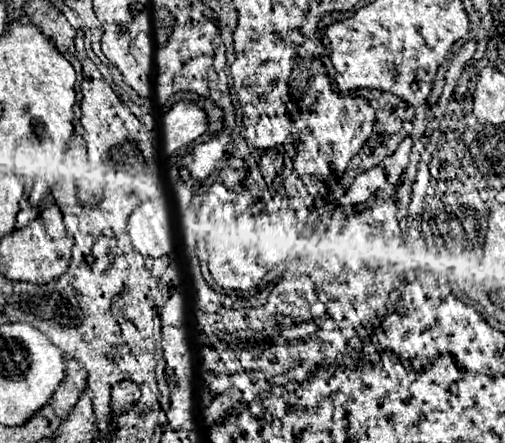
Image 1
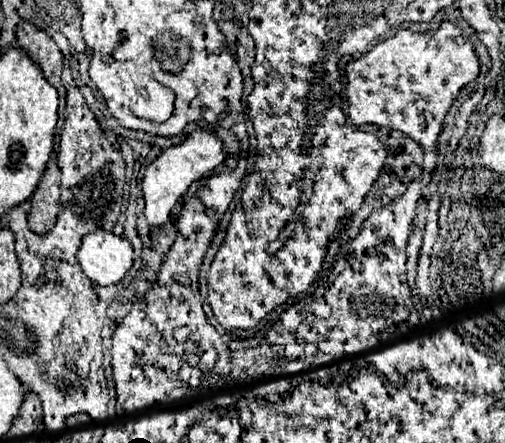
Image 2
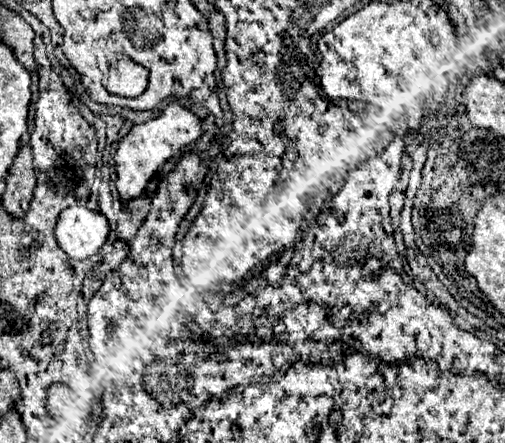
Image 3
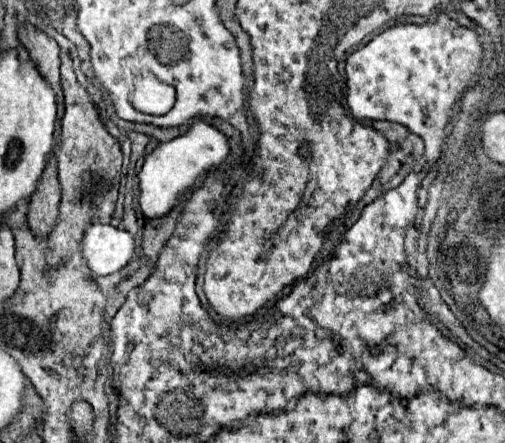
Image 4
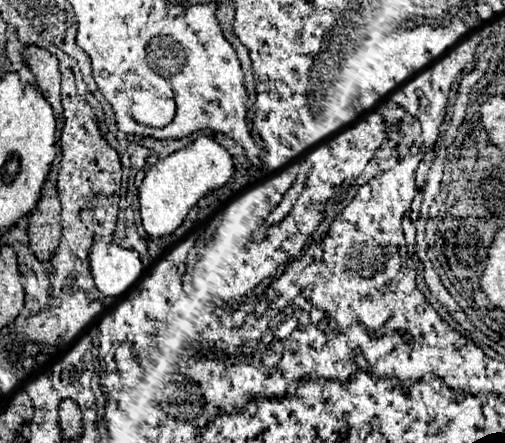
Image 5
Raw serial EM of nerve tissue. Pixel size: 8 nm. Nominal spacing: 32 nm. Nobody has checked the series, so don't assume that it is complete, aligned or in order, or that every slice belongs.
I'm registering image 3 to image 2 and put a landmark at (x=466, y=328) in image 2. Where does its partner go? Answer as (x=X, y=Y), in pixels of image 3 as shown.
(x=462, y=319)

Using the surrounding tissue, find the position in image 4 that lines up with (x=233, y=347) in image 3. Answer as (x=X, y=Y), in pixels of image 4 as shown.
(x=244, y=377)

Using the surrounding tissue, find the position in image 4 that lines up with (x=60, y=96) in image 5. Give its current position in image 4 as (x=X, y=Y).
(x=60, y=82)

